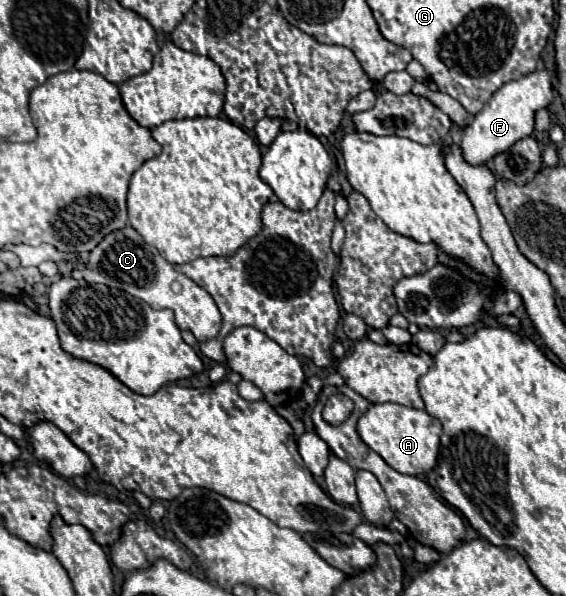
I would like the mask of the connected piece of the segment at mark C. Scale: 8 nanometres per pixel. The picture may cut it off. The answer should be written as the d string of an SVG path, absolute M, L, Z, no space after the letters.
M126 225L124 229L112 231L104 237L88 255L86 265L80 269L82 279L88 283L104 283L114 289L122 289L136 299L142 299L152 309L172 309L176 315L176 325L180 331L192 331L198 341L210 341L218 335L222 327L220 311L200 285L176 271L152 245L148 245L136 229Z

